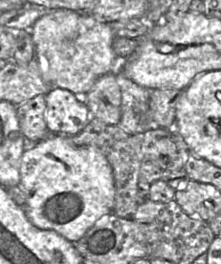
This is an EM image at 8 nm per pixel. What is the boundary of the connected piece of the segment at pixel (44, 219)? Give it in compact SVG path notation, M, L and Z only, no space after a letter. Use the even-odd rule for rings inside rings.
M49 134L22 153L20 183L26 197L24 213L39 229L54 230L71 243L95 223L113 213L115 185L105 155L95 146L78 146L71 137Z

